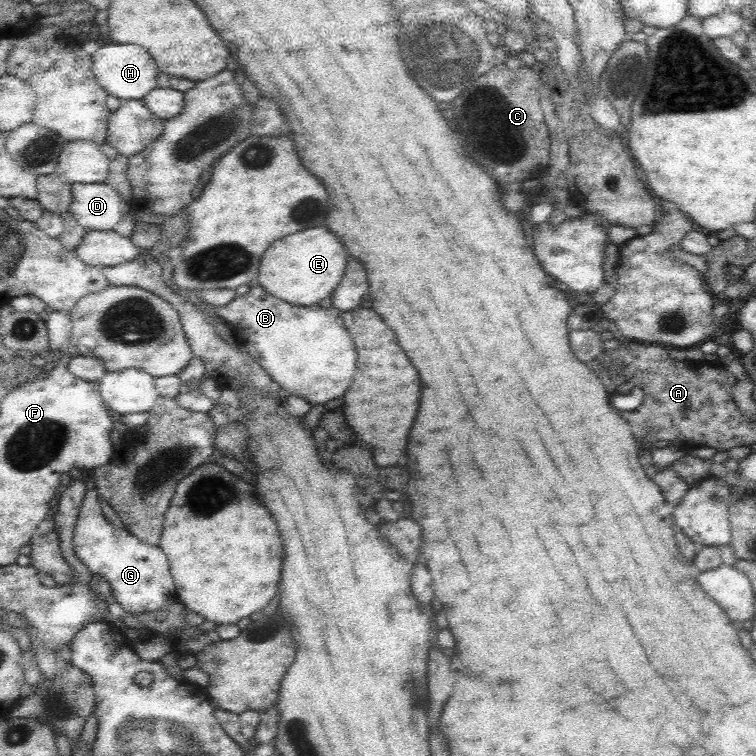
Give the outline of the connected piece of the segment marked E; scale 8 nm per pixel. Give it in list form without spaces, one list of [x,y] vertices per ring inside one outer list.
[[[326,226],[308,228],[296,232],[280,242],[274,242],[261,258],[257,279],[259,285],[280,299],[296,306],[312,306],[320,300],[330,299],[330,294],[336,290],[348,262],[350,252],[342,244],[342,240],[332,234]]]

